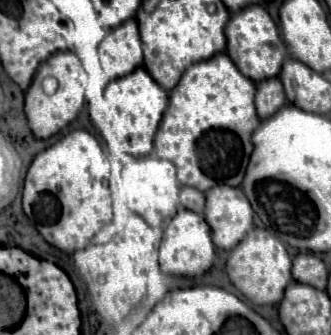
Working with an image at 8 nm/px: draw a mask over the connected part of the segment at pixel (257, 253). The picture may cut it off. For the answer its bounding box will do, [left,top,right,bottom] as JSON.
[227,228,291,304]

